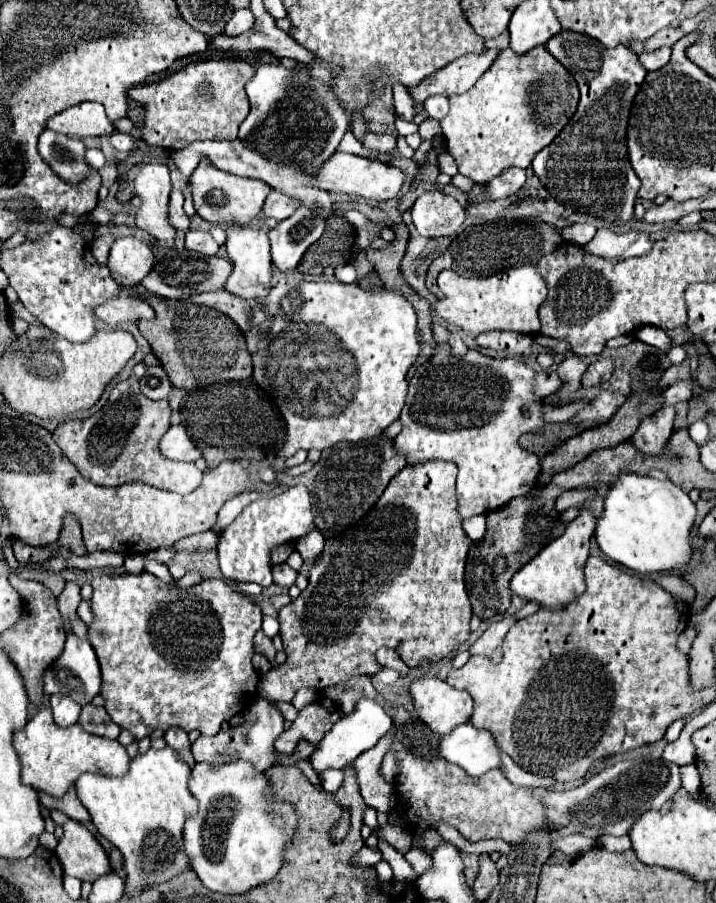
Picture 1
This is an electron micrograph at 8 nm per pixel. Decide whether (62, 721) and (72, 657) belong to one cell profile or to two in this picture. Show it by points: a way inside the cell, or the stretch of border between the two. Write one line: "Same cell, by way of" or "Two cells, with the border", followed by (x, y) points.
Two cells, with the border (47, 697), (56, 694), (66, 695), (73, 699), (75, 703), (78, 703), (78, 706), (81, 706), (82, 708)

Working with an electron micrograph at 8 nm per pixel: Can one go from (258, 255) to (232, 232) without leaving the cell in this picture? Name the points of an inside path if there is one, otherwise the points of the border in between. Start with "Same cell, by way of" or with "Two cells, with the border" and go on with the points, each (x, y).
Same cell, by way of (242, 248)

